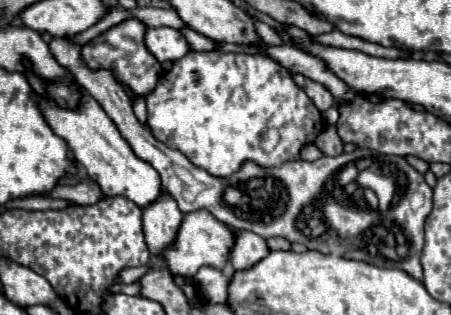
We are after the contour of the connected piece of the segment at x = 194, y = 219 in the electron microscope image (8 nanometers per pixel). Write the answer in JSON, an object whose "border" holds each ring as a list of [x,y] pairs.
{"border":[[[196,210],[196,212],[184,214],[176,240],[162,250],[160,258],[168,266],[172,276],[176,276],[176,274],[194,276],[198,272],[198,268],[202,268],[202,266],[214,266],[214,268],[222,270],[224,256],[228,256],[228,244],[232,244],[232,232],[228,232],[228,226],[218,222],[210,212]]]}

